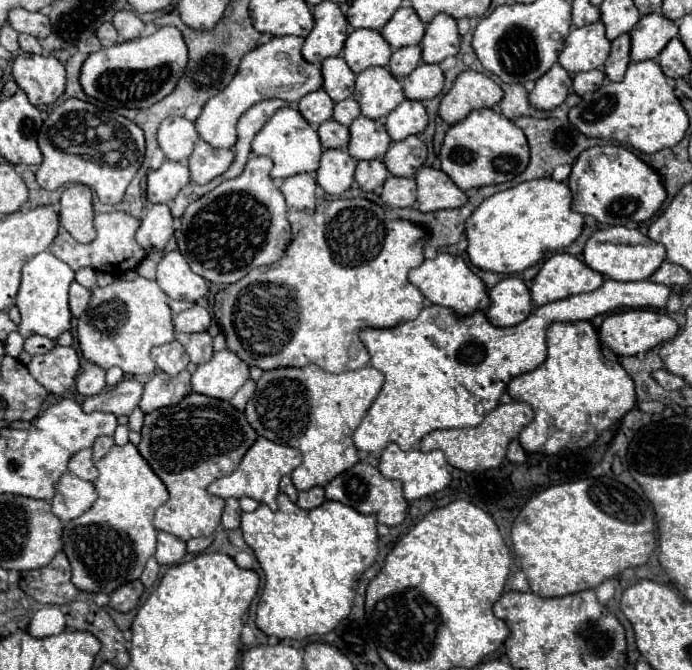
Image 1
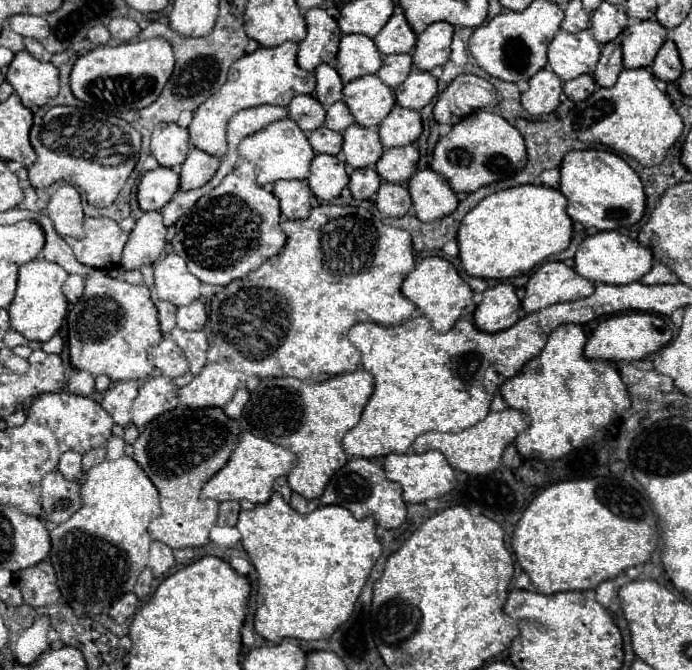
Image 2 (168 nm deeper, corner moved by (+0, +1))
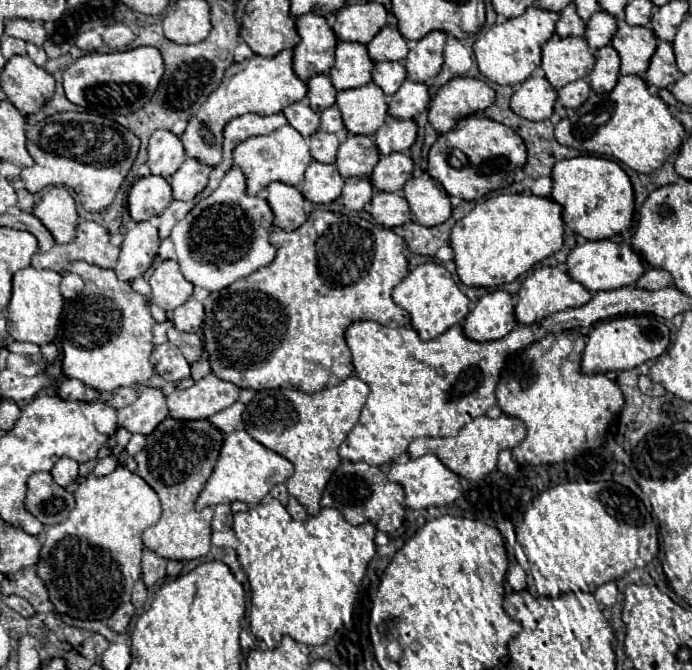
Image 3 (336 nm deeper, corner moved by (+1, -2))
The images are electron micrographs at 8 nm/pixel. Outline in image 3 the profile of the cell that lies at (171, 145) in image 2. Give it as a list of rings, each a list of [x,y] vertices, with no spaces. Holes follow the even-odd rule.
[[[159,129],[151,135],[147,153],[147,165],[151,173],[165,179],[169,179],[185,161],[185,149],[181,139],[165,129]]]

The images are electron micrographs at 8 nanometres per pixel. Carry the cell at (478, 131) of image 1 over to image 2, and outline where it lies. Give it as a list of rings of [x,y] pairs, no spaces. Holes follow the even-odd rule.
[[[482,108],[478,112],[472,112],[470,116],[464,116],[458,124],[452,126],[452,130],[446,136],[438,140],[434,148],[432,168],[440,172],[456,192],[472,192],[480,186],[514,176],[524,168],[524,160],[524,136],[500,114]]]

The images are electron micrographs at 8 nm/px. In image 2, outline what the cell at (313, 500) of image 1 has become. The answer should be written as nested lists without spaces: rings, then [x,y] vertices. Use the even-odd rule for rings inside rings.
[[[292,494],[292,500],[290,500],[290,504],[294,506],[294,510],[298,510],[300,514],[306,514],[306,512],[312,512],[312,510],[316,510],[318,506],[320,506],[320,500],[318,498],[314,498],[314,500],[310,500],[310,498],[306,498],[306,496],[302,496],[302,494]]]

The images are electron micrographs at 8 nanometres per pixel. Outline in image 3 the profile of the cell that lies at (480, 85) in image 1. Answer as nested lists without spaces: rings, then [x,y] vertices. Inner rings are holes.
[[[453,77],[431,101],[429,123],[437,133],[447,133],[459,119],[485,111],[493,99],[495,91],[489,83],[473,77]]]

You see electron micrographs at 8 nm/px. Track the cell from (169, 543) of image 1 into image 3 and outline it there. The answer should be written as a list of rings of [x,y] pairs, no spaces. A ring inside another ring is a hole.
[[[145,549],[143,551],[143,581],[147,587],[153,587],[157,581],[163,581],[167,577],[167,561],[163,557],[159,557],[157,553]]]

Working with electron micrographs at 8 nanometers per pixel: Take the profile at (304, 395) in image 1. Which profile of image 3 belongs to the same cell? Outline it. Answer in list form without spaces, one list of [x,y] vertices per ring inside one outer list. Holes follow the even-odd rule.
[[[351,375],[339,385],[311,395],[297,389],[265,389],[259,391],[249,405],[245,405],[245,431],[249,431],[249,435],[253,435],[253,439],[257,439],[263,447],[269,447],[293,463],[295,473],[285,481],[285,485],[289,495],[295,497],[309,515],[317,515],[321,511],[319,501],[323,489],[341,463],[337,449],[357,423],[367,393],[367,383]]]

